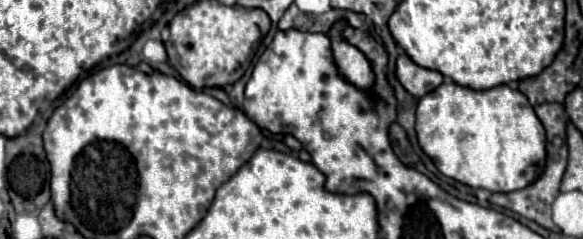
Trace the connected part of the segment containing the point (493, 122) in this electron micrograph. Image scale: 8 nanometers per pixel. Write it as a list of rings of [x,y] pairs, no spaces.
[[[454,82],[440,84],[434,92],[418,100],[416,136],[420,148],[444,176],[472,188],[484,188],[502,194],[516,192],[534,184],[534,180],[542,176],[542,168],[546,168],[546,132],[536,112],[526,102],[526,96],[518,90],[510,90],[506,84],[480,92]]]

